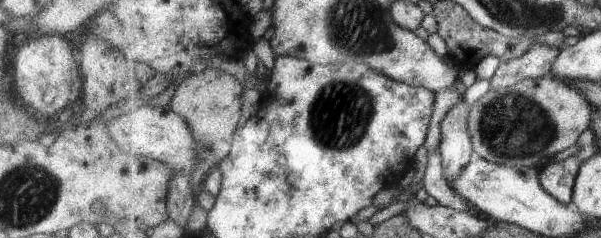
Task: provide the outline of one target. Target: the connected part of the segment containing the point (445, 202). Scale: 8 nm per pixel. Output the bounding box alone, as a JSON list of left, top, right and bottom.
[425,149,469,211]

